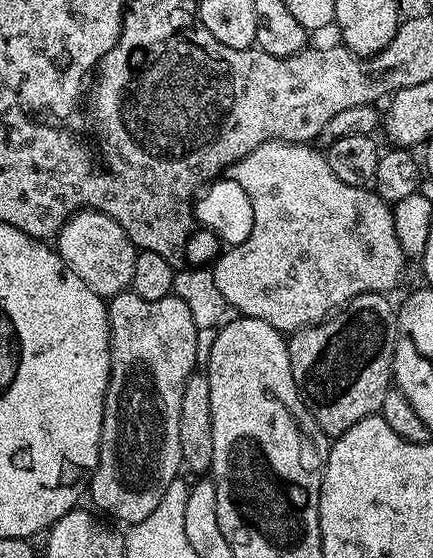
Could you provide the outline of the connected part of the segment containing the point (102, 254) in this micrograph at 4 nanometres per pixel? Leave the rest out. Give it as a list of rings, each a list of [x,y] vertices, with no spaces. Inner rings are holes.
[[[81,209],[75,213],[57,234],[57,252],[87,286],[97,296],[110,299],[124,292],[133,279],[133,263],[137,252],[135,245],[125,235],[125,231],[109,215],[99,213],[96,209]]]

